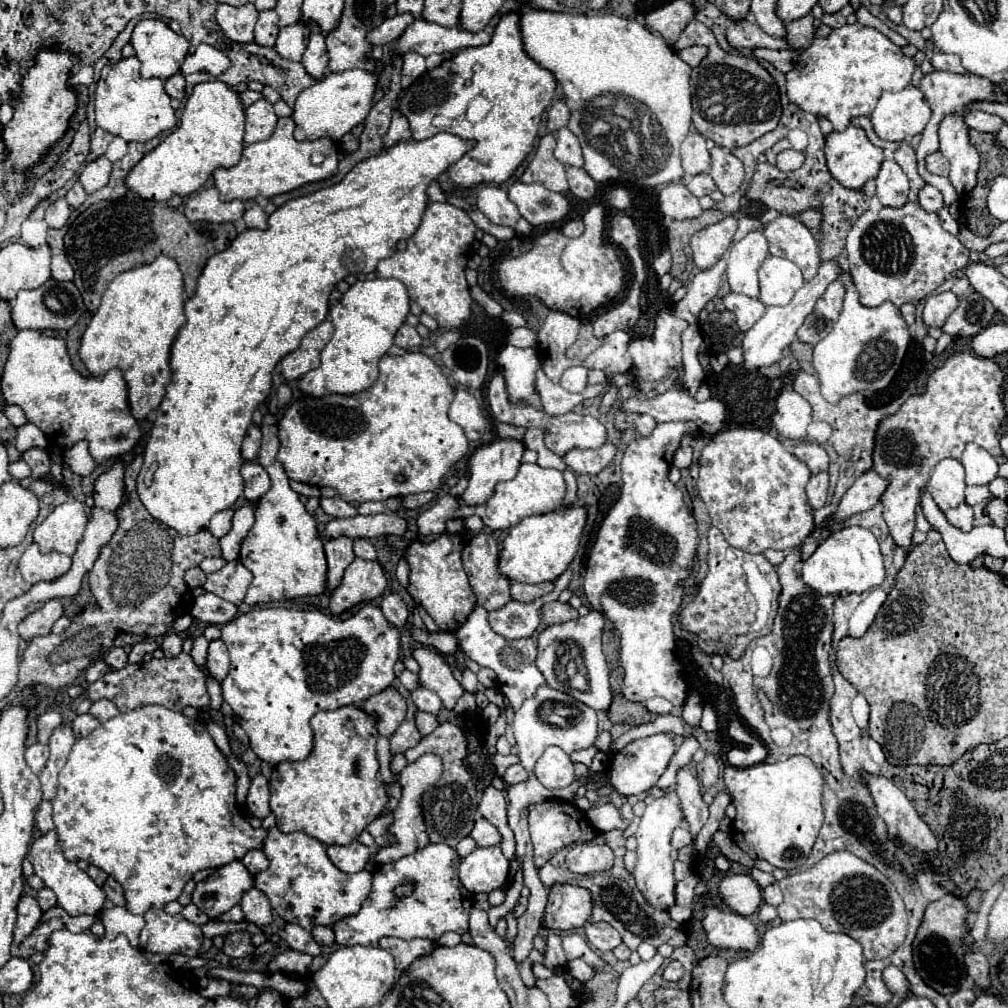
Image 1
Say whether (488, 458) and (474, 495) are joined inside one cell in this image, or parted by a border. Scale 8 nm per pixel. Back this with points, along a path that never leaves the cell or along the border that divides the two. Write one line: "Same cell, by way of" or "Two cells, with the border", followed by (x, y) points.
Same cell, by way of (477, 477)

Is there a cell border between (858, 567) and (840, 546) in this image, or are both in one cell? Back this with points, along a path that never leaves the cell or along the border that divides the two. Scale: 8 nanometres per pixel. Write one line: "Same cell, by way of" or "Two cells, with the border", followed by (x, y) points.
Same cell, by way of (851, 556)

